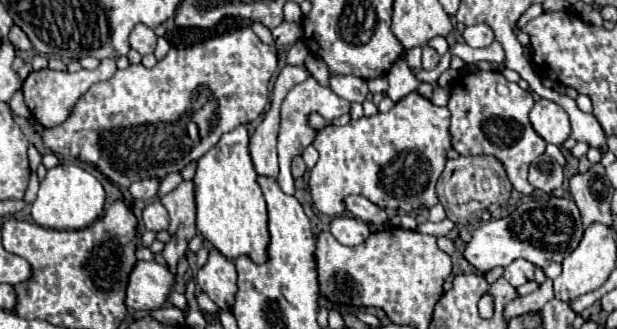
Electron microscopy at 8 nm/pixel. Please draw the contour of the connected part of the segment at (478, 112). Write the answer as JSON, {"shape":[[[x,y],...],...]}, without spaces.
{"shape":[[[475,70],[461,76],[453,84],[447,108],[451,112],[453,148],[461,156],[497,156],[503,162],[513,188],[523,194],[531,194],[533,188],[527,182],[527,168],[531,164],[531,158],[537,158],[545,152],[545,142],[541,142],[533,126],[529,126],[529,110],[533,108],[531,92],[521,90],[501,72]]]}

